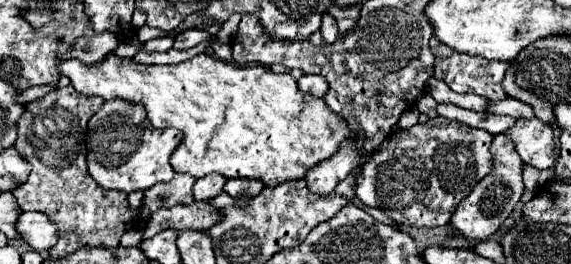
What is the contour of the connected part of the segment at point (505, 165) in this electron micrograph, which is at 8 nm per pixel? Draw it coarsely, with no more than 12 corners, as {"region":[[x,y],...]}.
{"region":[[506,135],[492,171],[452,213],[468,239],[488,239],[524,193],[522,159]]}

